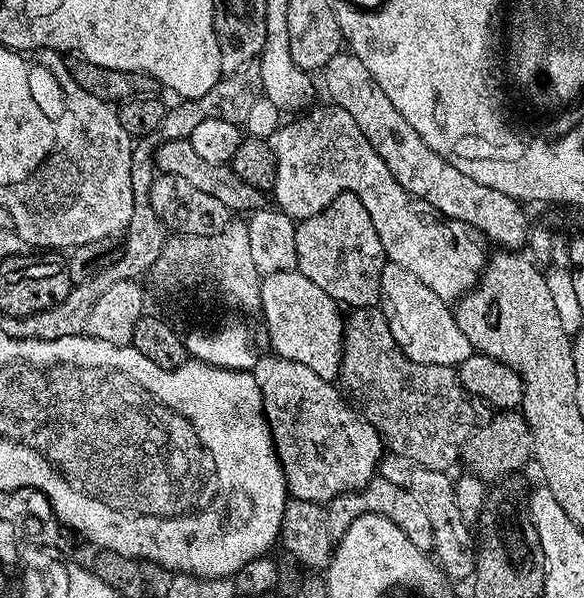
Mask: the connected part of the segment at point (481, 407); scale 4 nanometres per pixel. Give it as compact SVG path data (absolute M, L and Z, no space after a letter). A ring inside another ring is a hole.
M381 306L356 307L345 316L340 383L349 402L378 430L383 444L393 454L408 457L428 469L449 472L450 466L459 462L464 441L488 418L487 404L467 393L455 368L417 363L402 352L396 337L392 337L392 329L388 329Z

